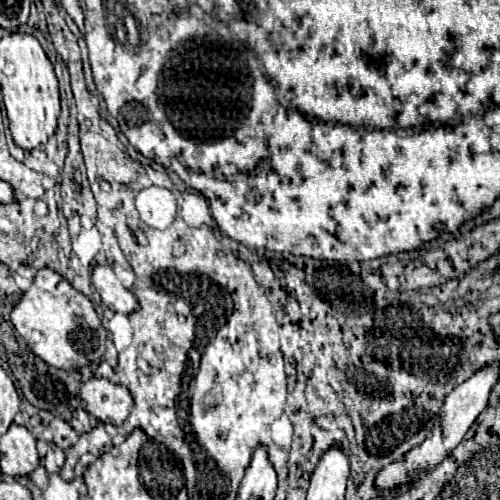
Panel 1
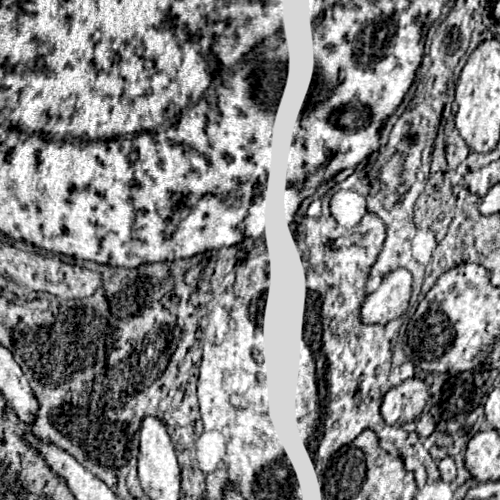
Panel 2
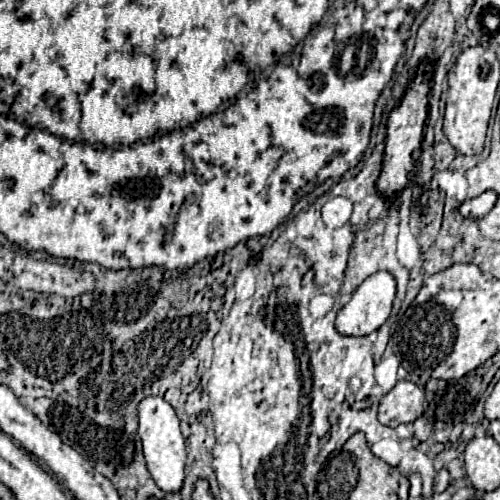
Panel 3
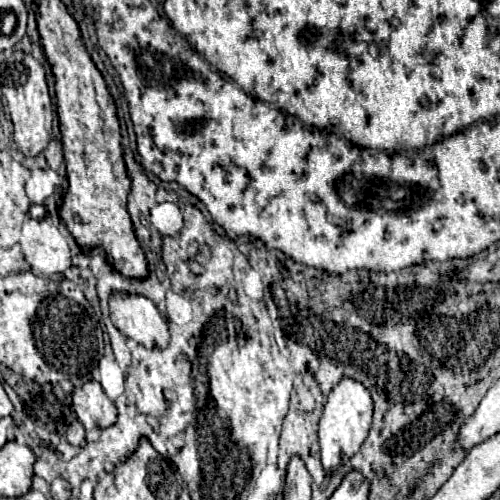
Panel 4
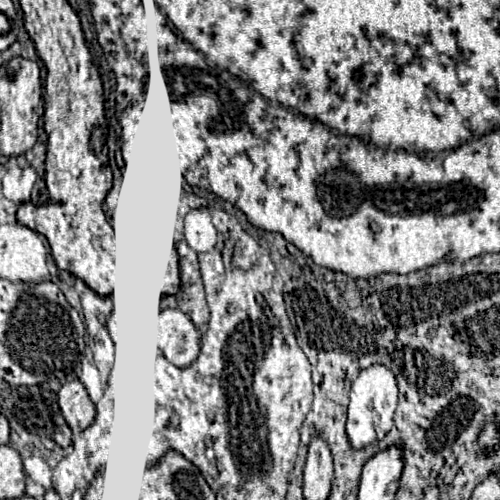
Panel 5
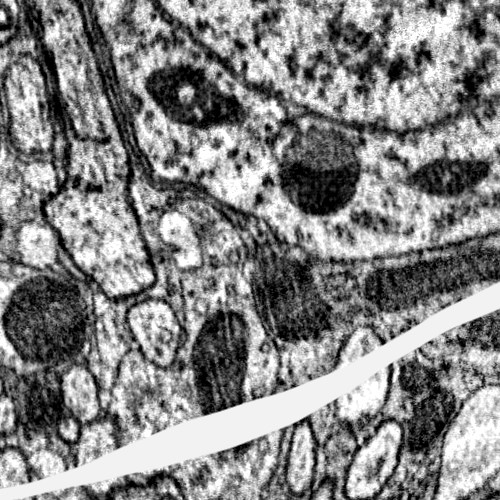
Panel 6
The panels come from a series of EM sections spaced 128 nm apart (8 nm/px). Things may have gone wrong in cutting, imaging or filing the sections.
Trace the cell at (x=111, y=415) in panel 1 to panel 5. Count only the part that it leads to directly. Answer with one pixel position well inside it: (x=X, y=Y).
(x=75, y=404)

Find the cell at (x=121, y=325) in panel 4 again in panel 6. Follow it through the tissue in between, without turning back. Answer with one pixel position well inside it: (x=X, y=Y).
(x=157, y=330)

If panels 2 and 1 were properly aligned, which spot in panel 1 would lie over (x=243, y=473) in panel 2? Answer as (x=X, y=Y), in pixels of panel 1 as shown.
(x=246, y=473)

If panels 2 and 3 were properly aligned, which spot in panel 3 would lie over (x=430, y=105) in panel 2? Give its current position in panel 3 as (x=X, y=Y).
(x=417, y=106)

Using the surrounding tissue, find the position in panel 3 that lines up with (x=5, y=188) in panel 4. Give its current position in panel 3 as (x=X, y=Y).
(x=494, y=188)

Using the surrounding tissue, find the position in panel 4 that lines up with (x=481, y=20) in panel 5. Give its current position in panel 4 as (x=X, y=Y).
(x=457, y=18)

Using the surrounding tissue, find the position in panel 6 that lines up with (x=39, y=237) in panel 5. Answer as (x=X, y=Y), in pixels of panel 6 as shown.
(x=56, y=222)

